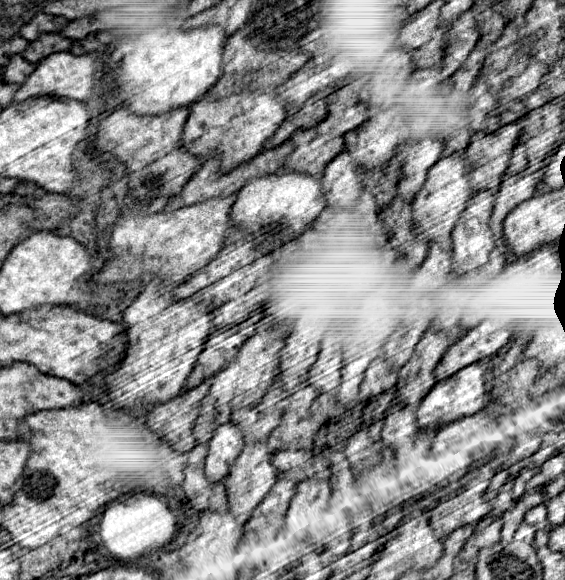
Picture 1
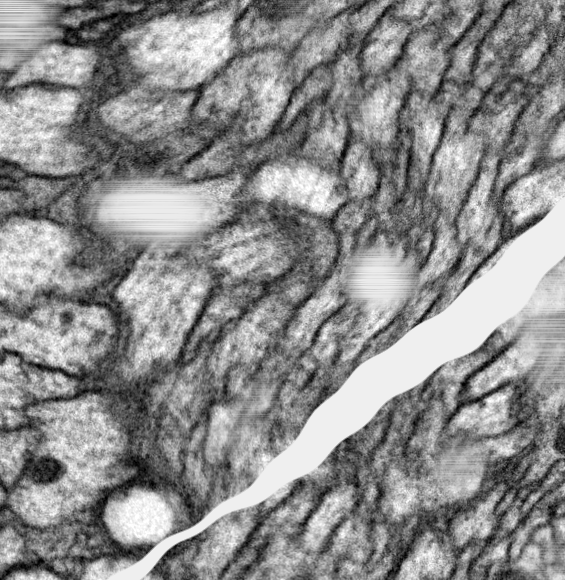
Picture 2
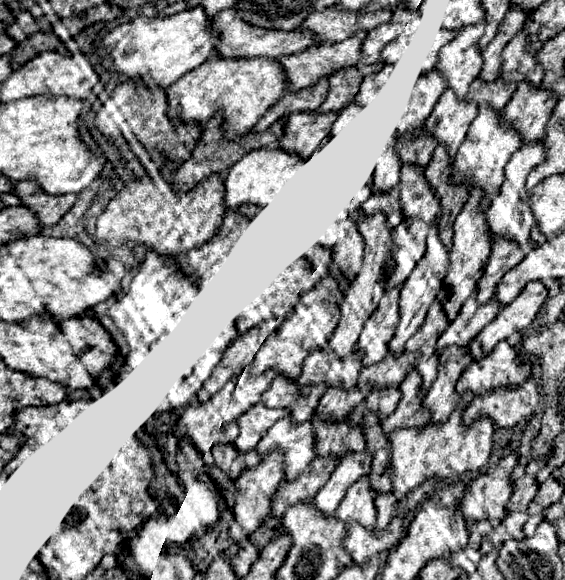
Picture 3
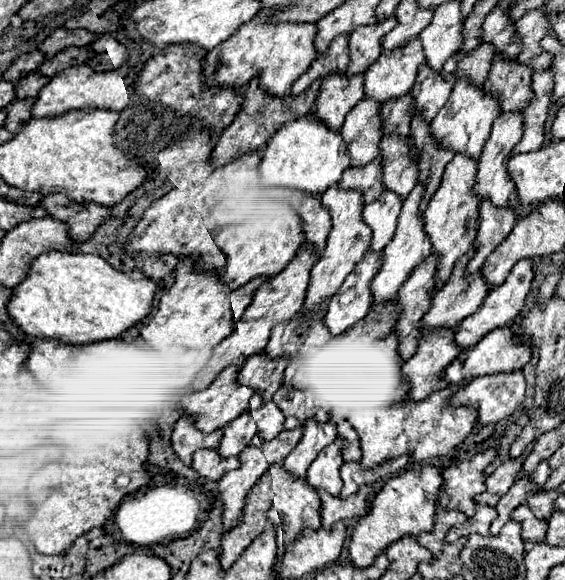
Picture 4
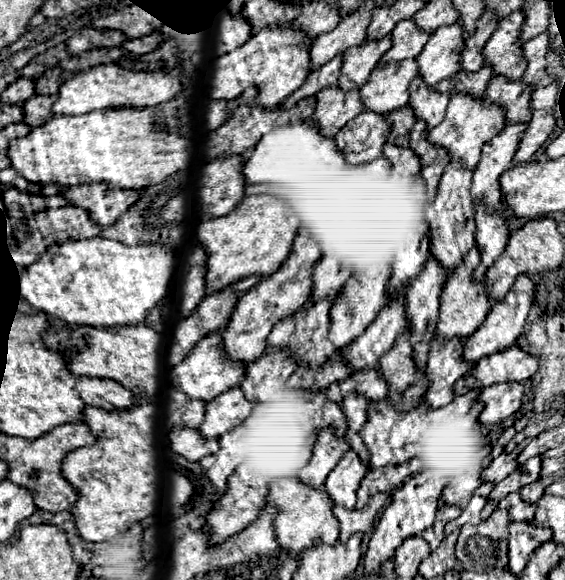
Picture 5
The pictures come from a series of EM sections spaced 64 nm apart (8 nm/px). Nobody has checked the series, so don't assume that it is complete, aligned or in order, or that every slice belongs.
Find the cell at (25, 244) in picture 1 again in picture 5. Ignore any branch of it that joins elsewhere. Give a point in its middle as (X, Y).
(87, 282)

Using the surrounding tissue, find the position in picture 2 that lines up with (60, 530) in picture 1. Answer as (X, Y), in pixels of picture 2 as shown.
(63, 511)

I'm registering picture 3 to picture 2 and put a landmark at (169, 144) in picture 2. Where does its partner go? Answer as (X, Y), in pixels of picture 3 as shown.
(148, 161)

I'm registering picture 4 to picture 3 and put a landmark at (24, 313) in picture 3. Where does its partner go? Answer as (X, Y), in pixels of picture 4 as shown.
(52, 330)

